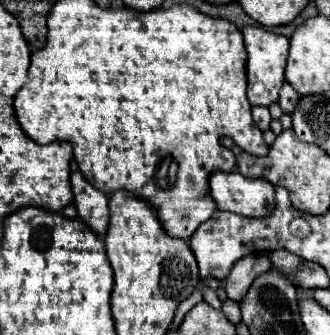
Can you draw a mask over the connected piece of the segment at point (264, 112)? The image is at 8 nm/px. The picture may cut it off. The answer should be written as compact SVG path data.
M253 106L253 118L255 118L255 124L257 124L261 130L267 130L267 128L269 128L271 116L269 116L269 110L267 110L265 106Z

